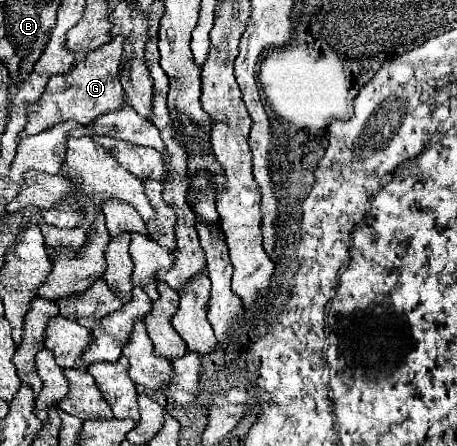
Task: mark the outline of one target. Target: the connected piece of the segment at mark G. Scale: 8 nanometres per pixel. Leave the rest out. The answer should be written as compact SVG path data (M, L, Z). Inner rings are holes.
M113 37L111 43L91 51L81 63L75 65L75 71L69 71L67 75L55 75L49 79L41 99L39 107L27 115L27 125L21 131L21 135L35 135L41 133L61 121L75 119L81 125L93 123L99 115L113 113L123 109L125 105L125 91L121 87L121 73L123 73L123 37Z

